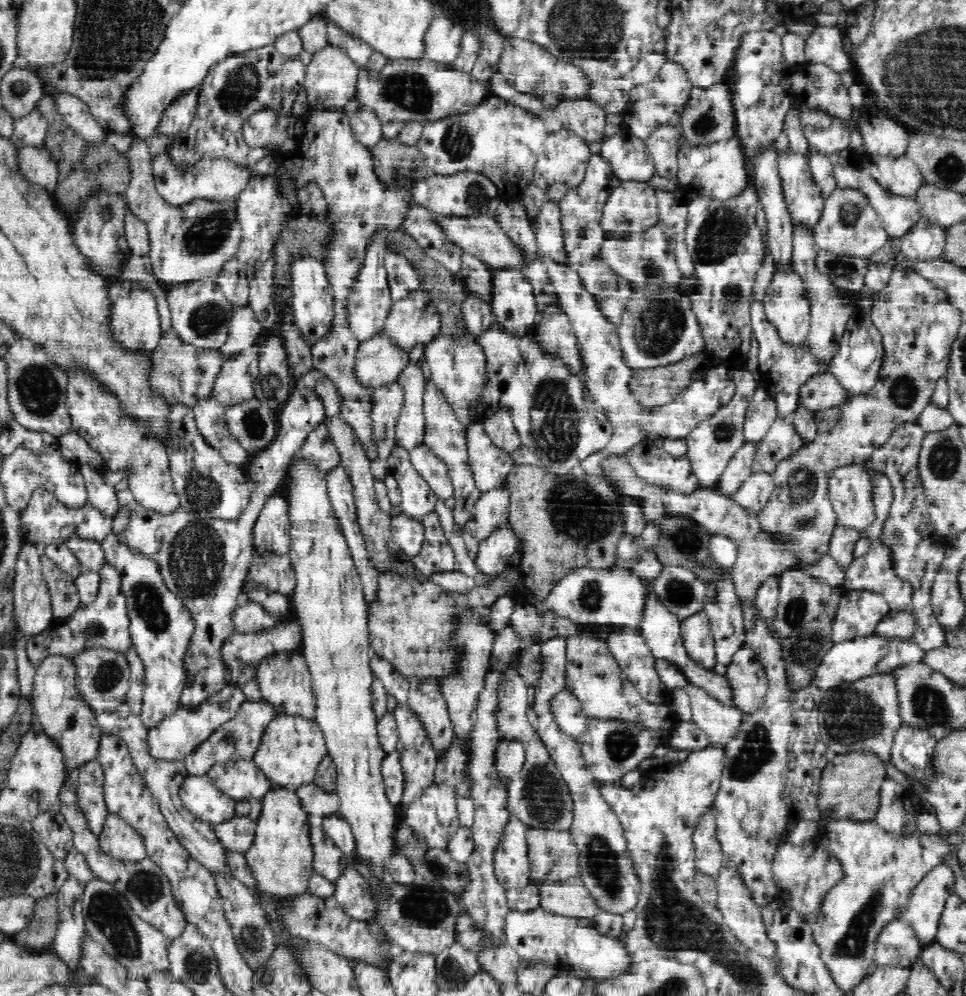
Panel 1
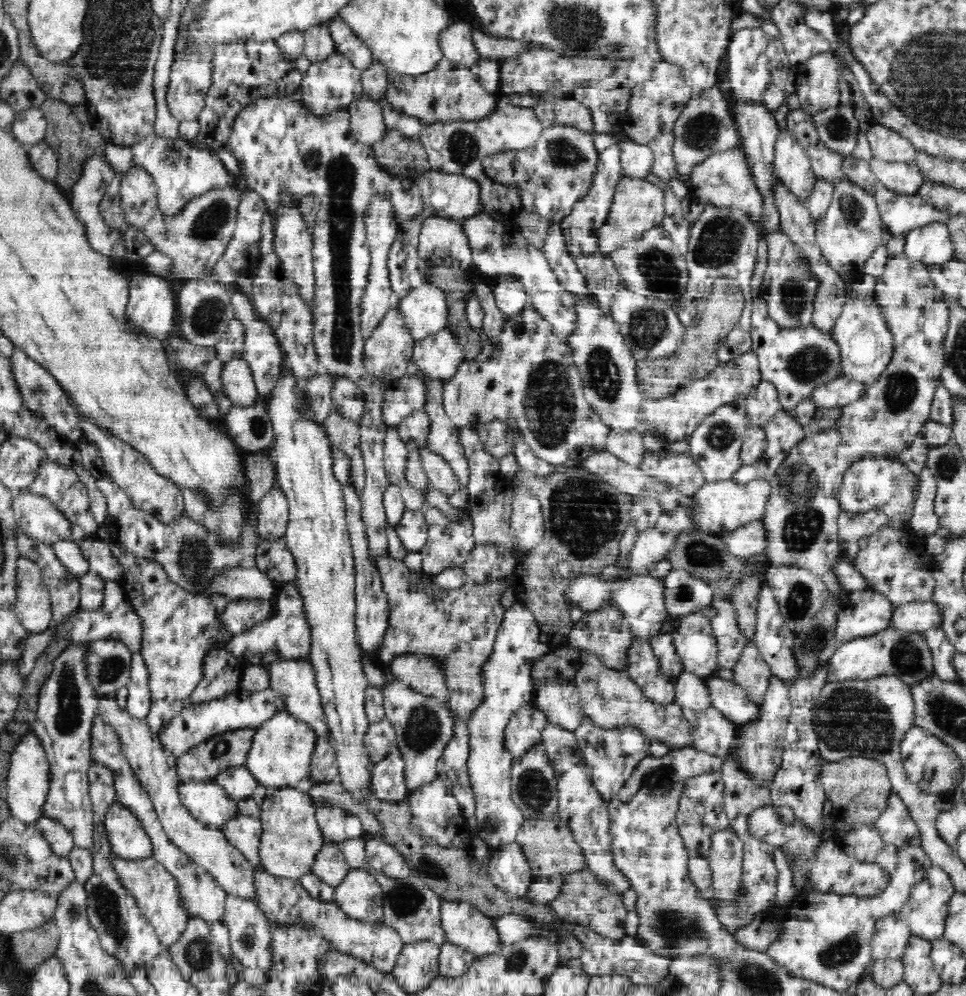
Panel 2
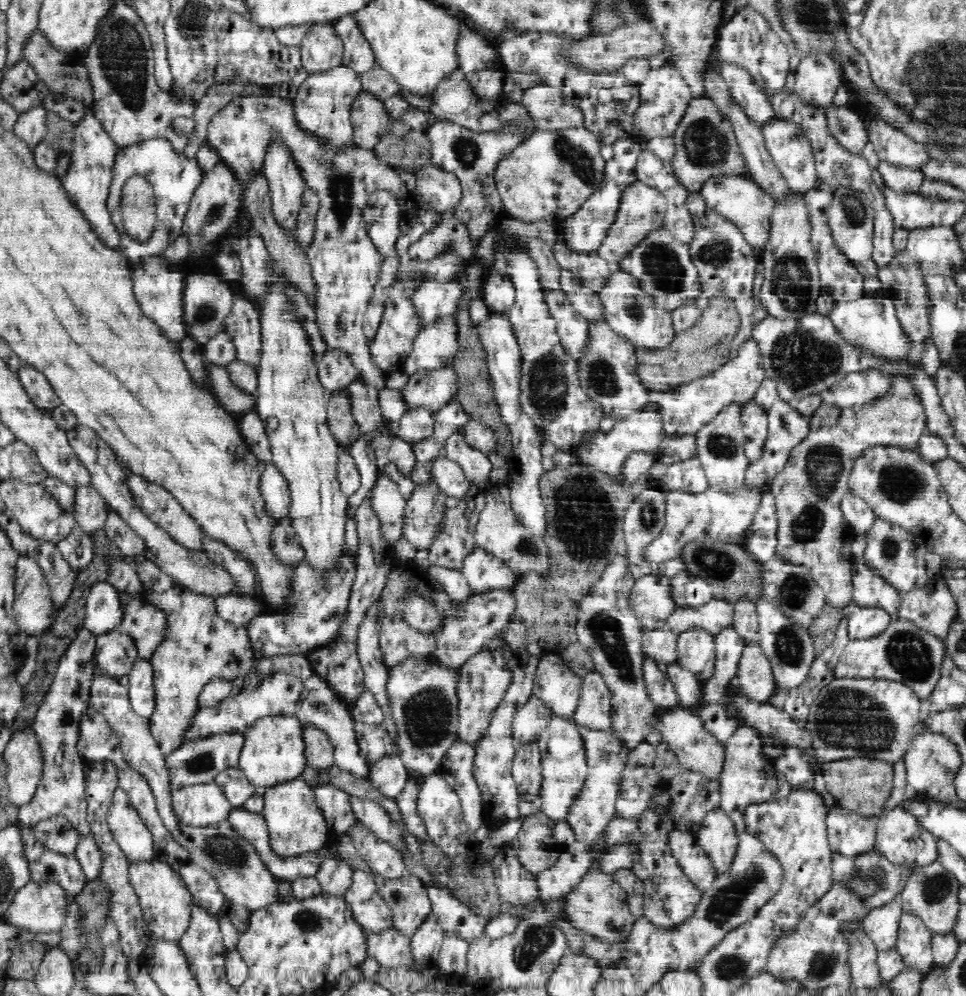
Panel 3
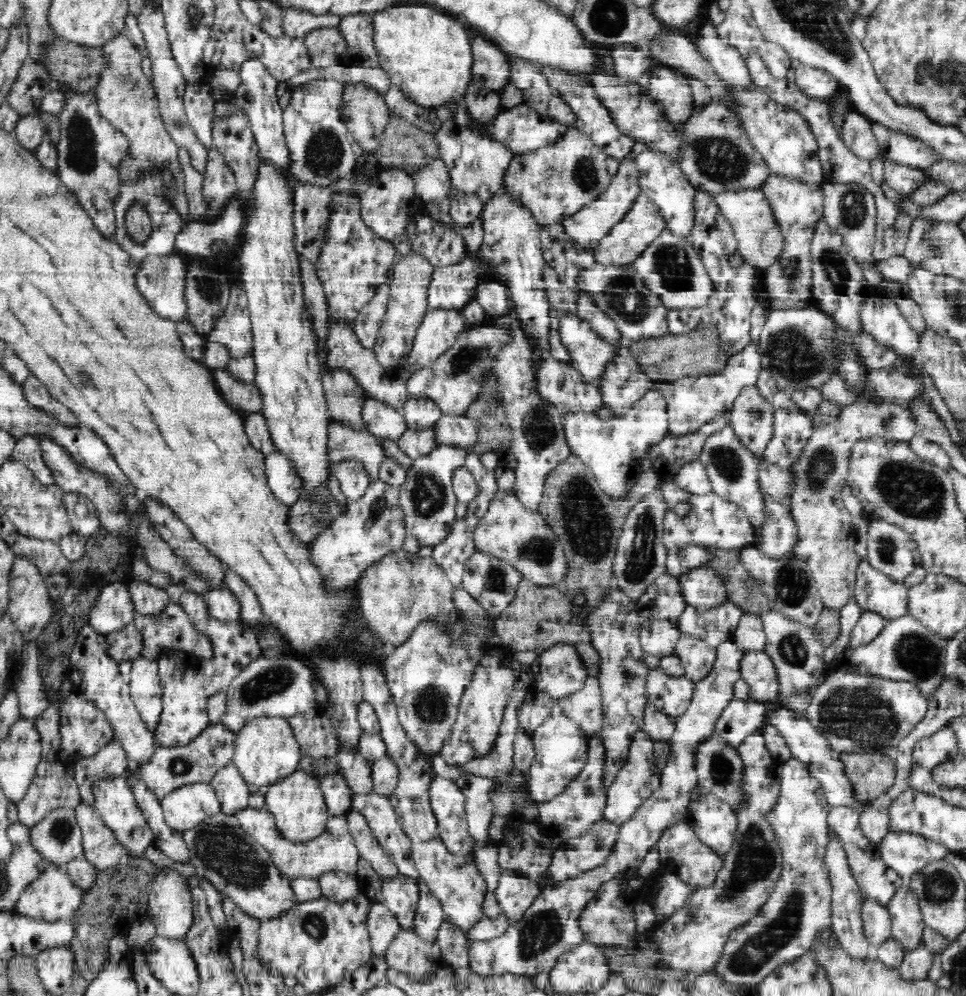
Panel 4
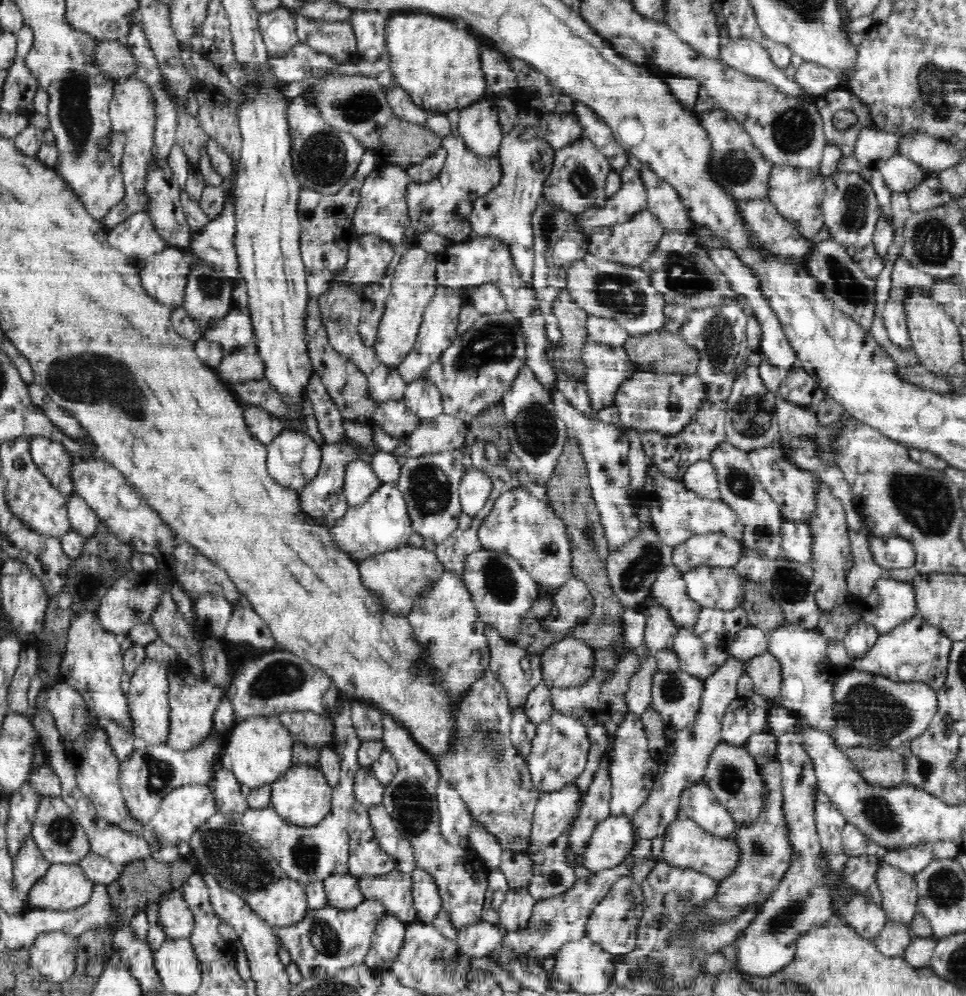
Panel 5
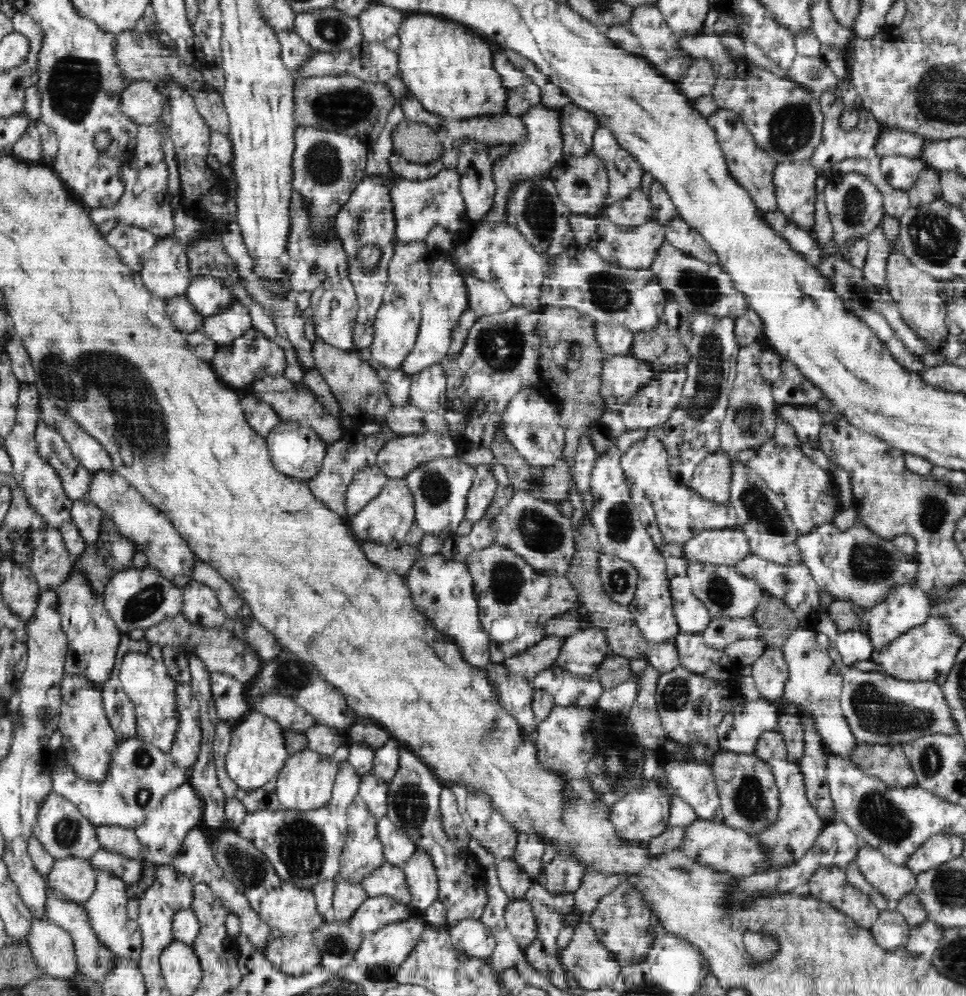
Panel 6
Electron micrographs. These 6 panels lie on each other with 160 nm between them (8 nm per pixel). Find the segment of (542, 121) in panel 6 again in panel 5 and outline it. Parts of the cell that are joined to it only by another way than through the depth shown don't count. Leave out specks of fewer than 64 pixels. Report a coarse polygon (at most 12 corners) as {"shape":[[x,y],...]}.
{"shape":[[522,106],[503,134],[497,188],[471,202],[474,236],[508,247],[533,286],[532,216],[556,151],[524,143],[539,114]]}

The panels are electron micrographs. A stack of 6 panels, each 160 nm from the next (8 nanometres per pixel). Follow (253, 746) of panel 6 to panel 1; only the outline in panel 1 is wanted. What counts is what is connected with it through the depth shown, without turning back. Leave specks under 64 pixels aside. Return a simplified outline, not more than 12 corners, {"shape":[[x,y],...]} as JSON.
{"shape":[[281,713],[253,759],[273,786],[313,782],[329,756],[315,718]]}

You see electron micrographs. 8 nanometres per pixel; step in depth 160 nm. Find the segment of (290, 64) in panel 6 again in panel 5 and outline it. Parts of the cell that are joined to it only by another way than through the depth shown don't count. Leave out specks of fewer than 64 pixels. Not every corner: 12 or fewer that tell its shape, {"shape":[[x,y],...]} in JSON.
{"shape":[[281,4],[257,15],[269,59],[300,43],[294,14]]}

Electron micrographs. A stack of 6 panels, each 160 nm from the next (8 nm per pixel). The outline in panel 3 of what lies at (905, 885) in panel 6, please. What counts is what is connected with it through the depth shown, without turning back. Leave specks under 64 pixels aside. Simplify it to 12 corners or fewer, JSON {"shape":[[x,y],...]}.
{"shape":[[903,914],[896,949],[905,970],[924,978],[935,968],[933,934]]}

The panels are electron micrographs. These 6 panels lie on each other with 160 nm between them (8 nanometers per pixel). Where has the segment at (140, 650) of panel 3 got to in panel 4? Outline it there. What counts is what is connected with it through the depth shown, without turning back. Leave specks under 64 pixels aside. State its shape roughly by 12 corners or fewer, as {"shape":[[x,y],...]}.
{"shape":[[170,603],[164,612],[134,613],[142,656],[168,649],[211,656],[211,644]]}

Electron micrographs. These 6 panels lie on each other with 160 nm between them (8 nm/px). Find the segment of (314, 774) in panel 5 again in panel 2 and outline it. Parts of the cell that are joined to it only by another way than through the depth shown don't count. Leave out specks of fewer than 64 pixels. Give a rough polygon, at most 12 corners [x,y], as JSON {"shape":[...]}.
{"shape":[[304,787],[267,789],[260,867],[300,881],[326,841]]}

